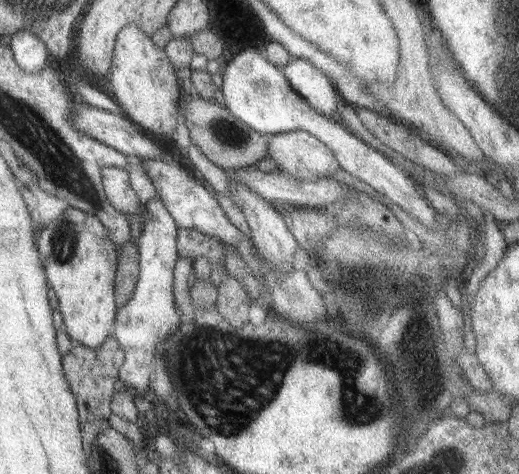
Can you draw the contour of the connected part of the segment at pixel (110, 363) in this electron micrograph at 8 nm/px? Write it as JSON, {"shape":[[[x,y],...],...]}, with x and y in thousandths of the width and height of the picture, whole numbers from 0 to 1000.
{"shape":[[[216,707],[185,736],[173,736],[154,724],[141,724],[135,745],[119,753],[119,783],[127,791],[135,825],[146,838],[154,884],[154,909],[162,951],[173,956],[177,932],[212,897],[208,886],[214,880],[214,842],[225,819],[231,814],[227,787],[239,766],[239,734]]]}

